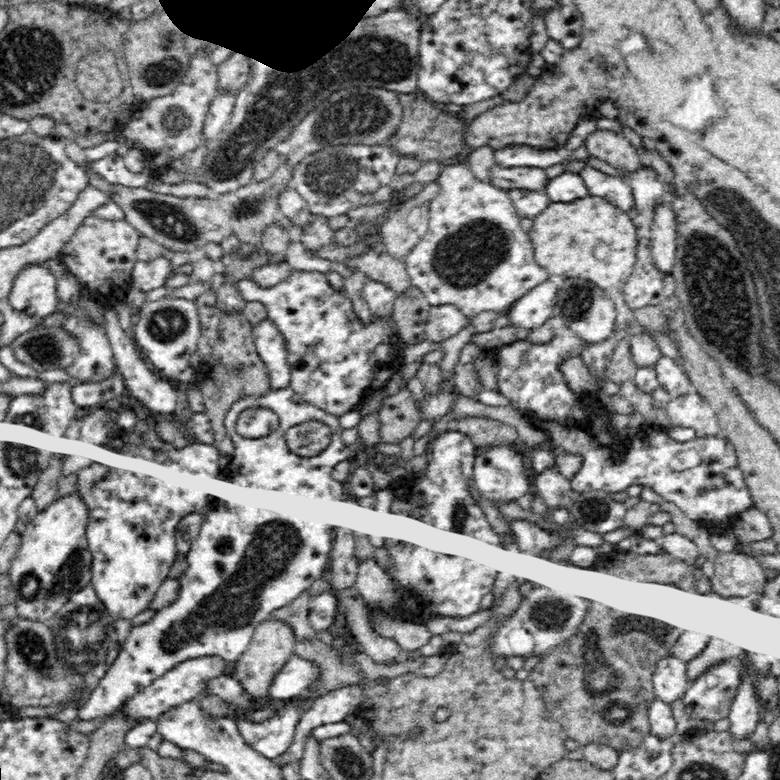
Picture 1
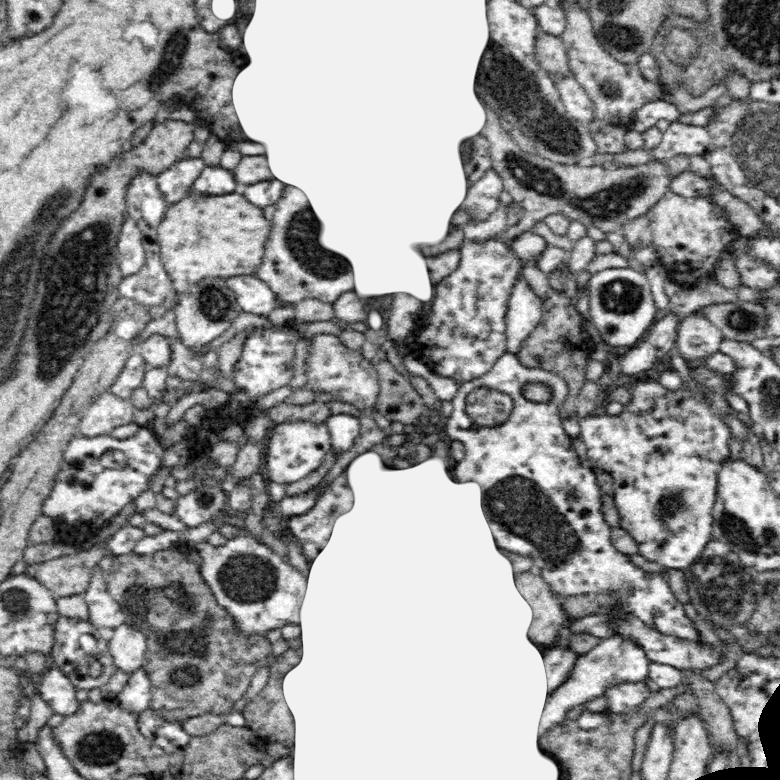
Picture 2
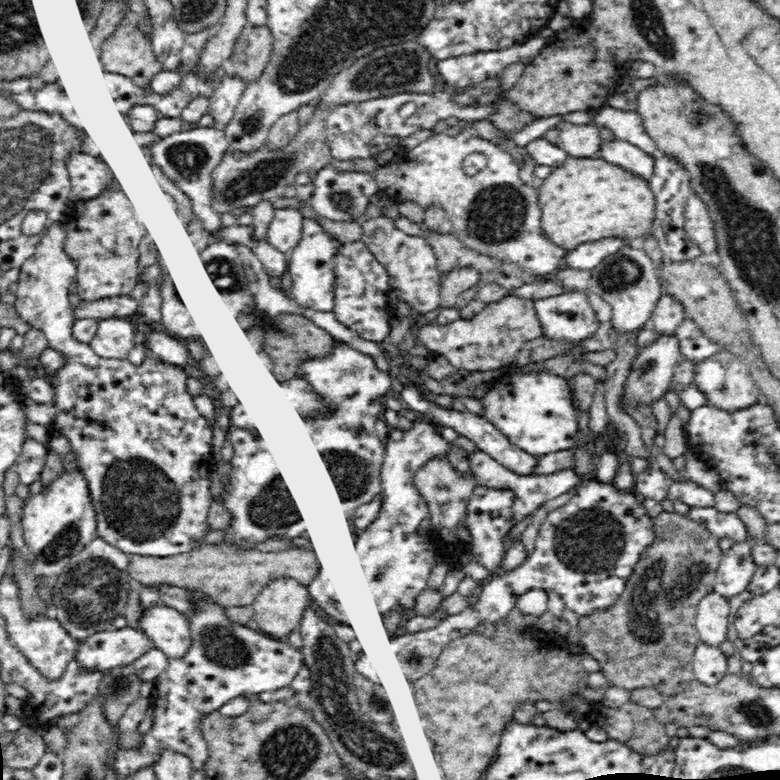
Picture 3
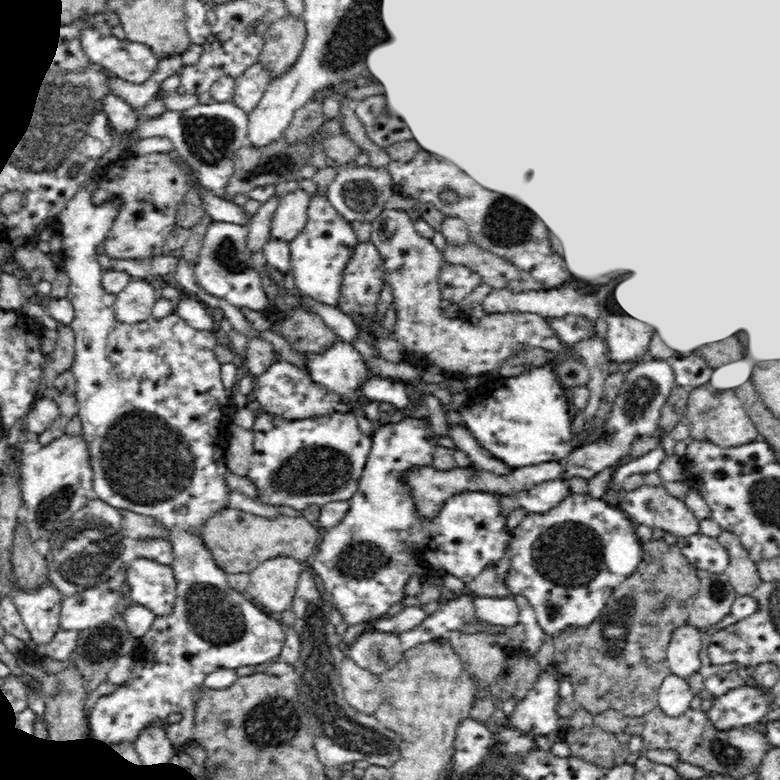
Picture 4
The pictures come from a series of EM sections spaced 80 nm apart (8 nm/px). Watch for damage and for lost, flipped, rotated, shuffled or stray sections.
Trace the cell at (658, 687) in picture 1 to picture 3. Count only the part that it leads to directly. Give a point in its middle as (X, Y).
(711, 619)

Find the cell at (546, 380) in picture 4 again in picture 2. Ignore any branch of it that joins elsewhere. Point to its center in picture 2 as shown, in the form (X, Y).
(296, 449)

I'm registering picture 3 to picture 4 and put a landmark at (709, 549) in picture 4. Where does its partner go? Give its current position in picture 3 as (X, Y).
(728, 520)

